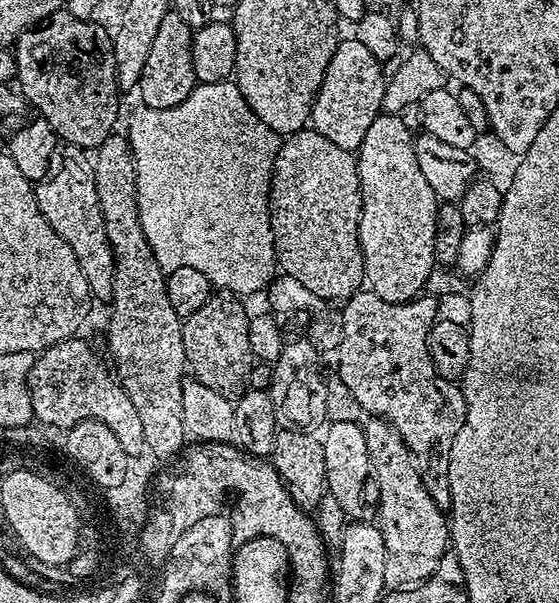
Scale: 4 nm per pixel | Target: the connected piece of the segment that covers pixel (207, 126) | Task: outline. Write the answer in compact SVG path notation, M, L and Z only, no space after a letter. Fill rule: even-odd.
M236 81L202 82L194 85L191 96L183 100L183 104L175 104L175 108L151 108L140 104L134 105L133 115L129 118L127 137L129 146L133 149L135 172L137 173L137 203L139 204L139 220L143 224L143 234L151 244L151 252L155 252L155 260L159 260L161 269L168 272L175 268L195 268L203 272L207 280L214 287L234 296L243 294L257 294L266 289L278 273L277 253L273 243L273 229L269 223L269 184L273 180L273 165L277 160L277 150L280 149L282 139L243 100L243 92Z

